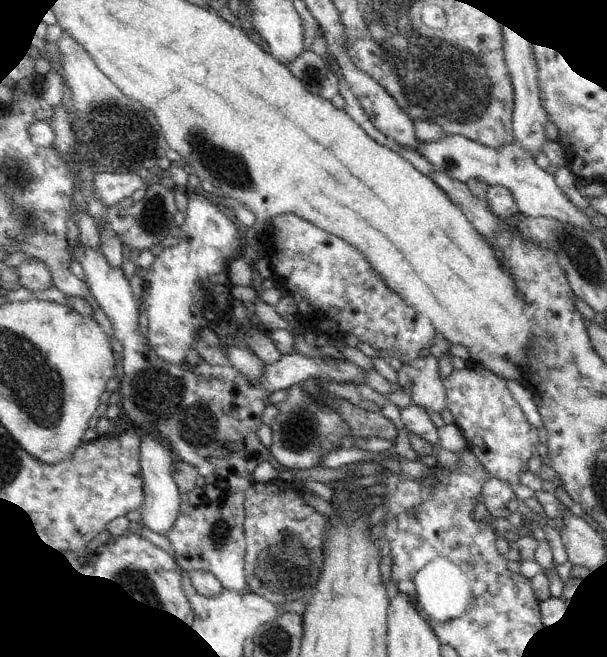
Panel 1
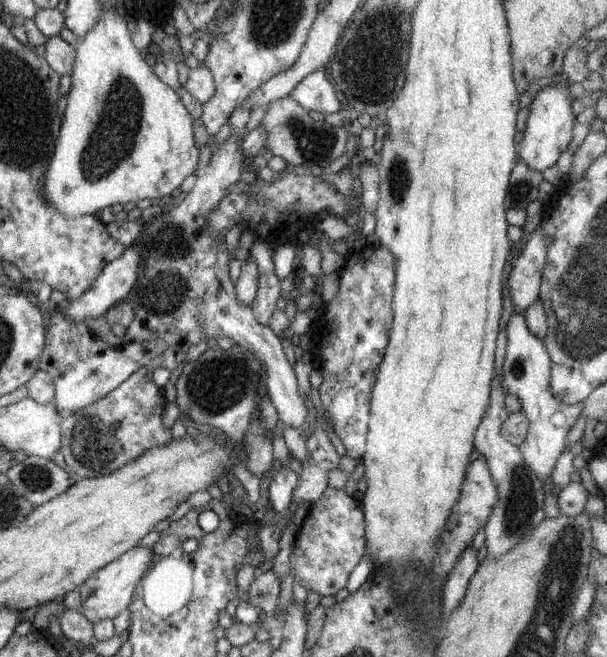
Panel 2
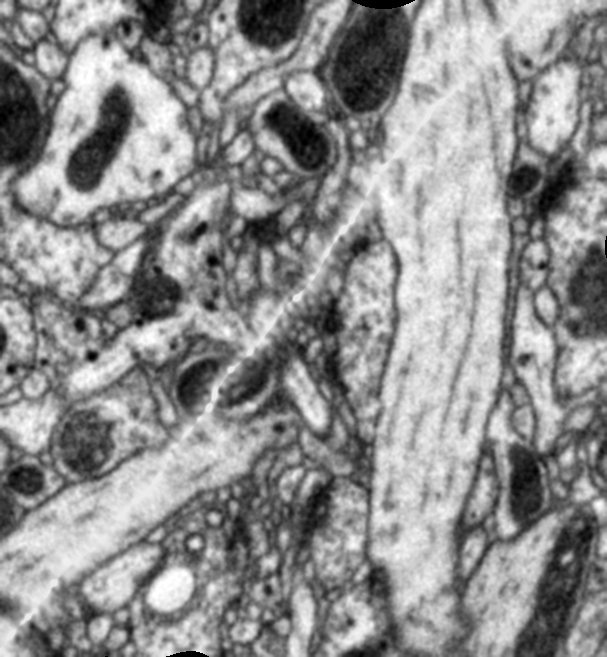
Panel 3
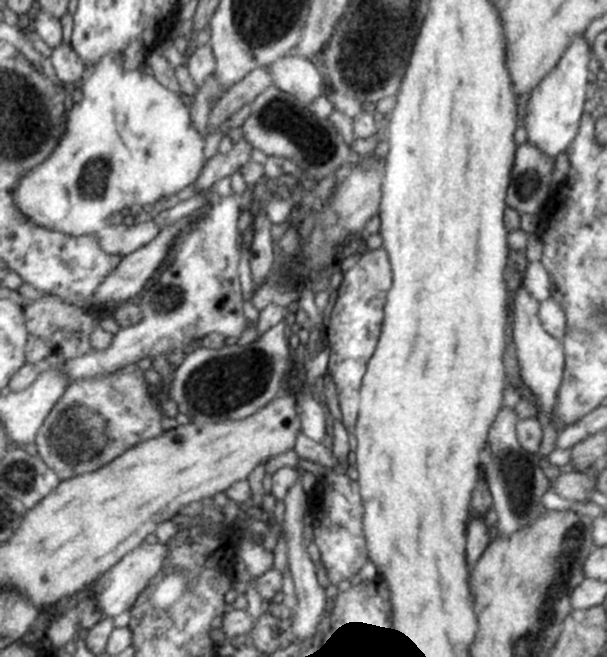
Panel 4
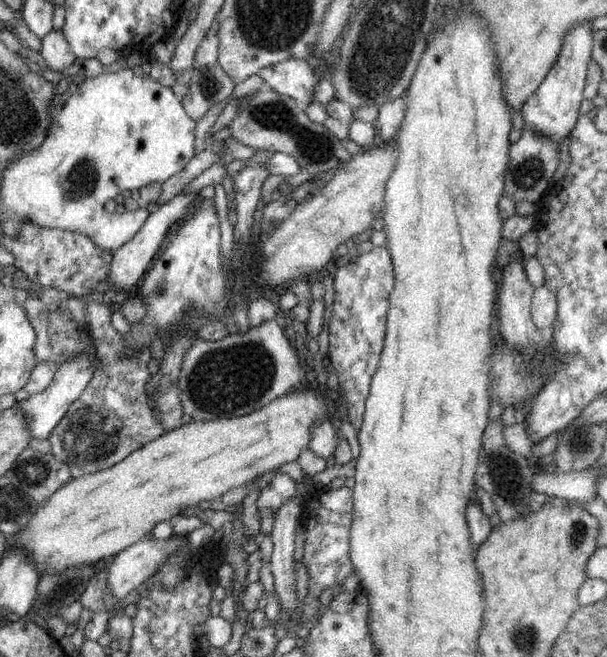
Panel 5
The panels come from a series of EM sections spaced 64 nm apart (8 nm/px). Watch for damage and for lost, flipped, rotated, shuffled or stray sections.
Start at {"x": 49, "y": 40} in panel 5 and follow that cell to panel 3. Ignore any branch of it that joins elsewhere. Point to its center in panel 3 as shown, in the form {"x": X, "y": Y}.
{"x": 51, "y": 60}

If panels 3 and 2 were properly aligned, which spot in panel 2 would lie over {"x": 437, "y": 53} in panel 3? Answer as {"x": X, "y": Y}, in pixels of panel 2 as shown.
{"x": 445, "y": 44}

